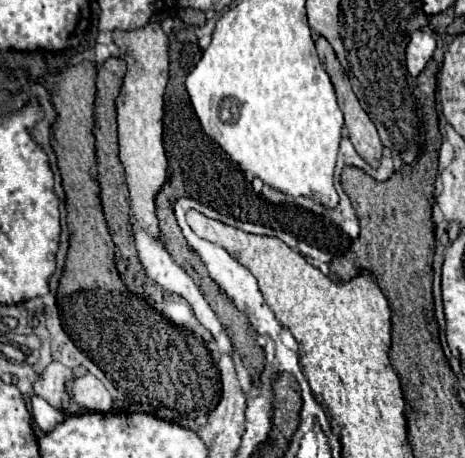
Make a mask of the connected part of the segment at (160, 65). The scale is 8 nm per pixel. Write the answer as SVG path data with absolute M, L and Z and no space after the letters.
M149 22L137 30L115 30L113 42L123 52L127 72L123 78L117 104L117 134L119 134L119 160L125 168L131 212L137 222L153 236L159 234L159 220L155 214L155 194L167 180L167 158L163 148L163 92L169 80L169 54L167 34L159 22Z

